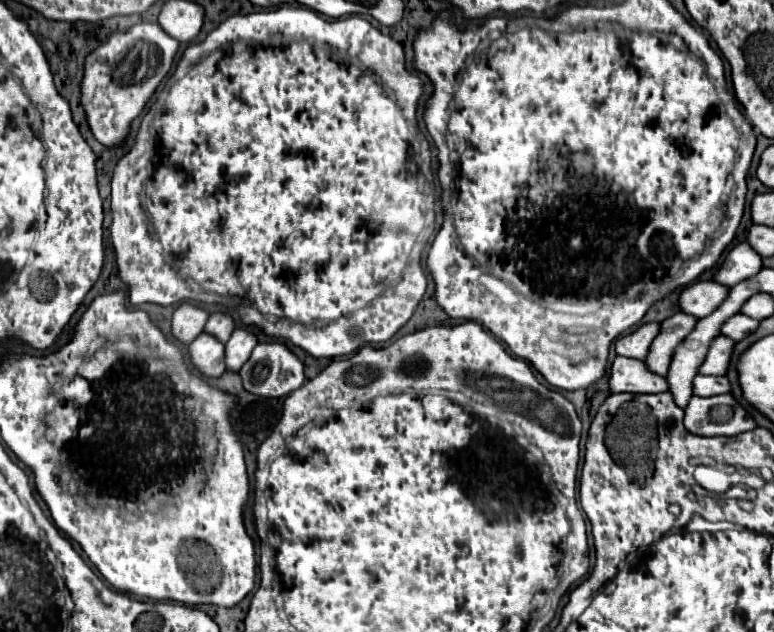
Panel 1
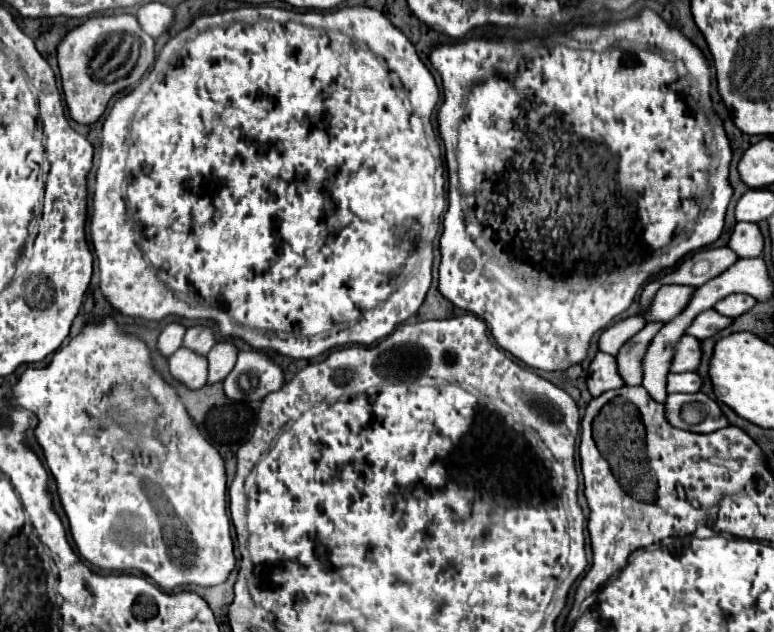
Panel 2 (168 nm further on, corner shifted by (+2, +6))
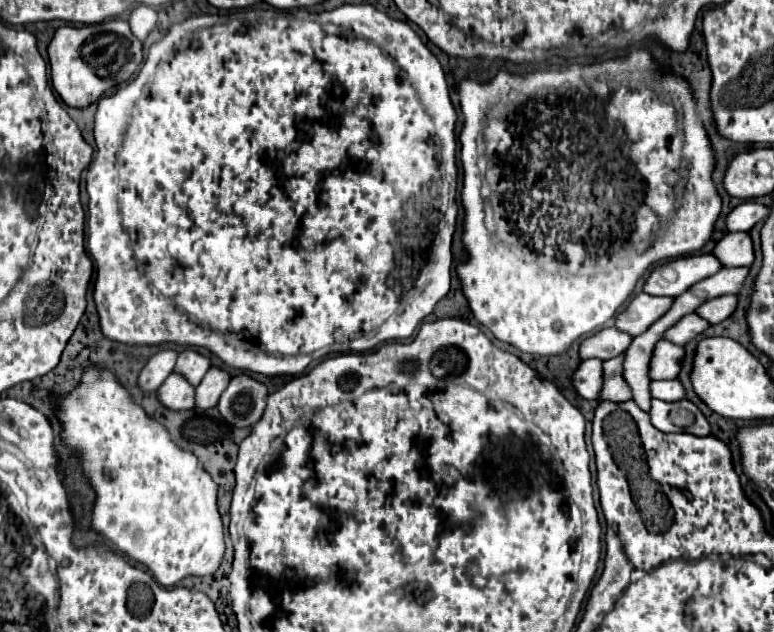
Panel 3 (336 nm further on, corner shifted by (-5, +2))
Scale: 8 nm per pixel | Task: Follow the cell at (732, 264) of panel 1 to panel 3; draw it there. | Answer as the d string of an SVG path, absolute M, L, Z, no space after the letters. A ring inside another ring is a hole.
M693 254L671 260L651 270L643 284L643 292L651 296L679 296L695 282L719 272L719 260L713 254Z

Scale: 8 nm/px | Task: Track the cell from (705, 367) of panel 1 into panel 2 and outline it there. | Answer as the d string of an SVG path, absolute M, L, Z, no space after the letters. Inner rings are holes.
M684 336L676 344L676 354L672 360L672 372L692 372L698 370L702 362L702 342L694 336Z

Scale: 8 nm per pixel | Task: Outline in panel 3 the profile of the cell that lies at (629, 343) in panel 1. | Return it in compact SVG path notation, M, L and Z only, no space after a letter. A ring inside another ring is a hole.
M603 328L597 334L585 338L579 346L579 358L599 358L599 360L611 360L629 346L631 336L625 332L619 332L617 328Z

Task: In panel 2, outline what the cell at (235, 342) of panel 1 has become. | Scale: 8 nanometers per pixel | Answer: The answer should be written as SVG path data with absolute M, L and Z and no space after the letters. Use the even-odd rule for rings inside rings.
M218 342L208 354L208 384L224 380L236 364L238 348L232 342Z

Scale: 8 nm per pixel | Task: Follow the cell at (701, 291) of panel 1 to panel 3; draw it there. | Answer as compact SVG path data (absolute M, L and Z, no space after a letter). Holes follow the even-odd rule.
M641 292L631 298L629 306L621 314L615 316L615 328L625 334L637 336L647 330L657 318L661 318L669 310L671 302L673 298L659 298Z

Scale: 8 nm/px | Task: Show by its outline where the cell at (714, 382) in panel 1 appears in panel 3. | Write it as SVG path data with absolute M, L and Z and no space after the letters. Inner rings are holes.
M663 380L663 382L651 382L651 396L659 398L663 402L675 402L685 396L685 390L679 380Z

